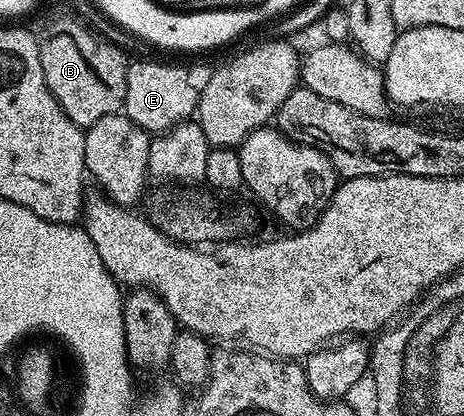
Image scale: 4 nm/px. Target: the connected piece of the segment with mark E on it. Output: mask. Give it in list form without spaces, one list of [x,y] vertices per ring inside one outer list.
[[[133,62],[128,69],[128,76],[126,77],[126,97],[124,98],[124,106],[122,108],[123,114],[130,117],[130,121],[137,123],[140,128],[149,133],[167,133],[181,121],[188,121],[195,116],[196,105],[198,102],[198,87],[197,84],[192,84],[192,79],[180,67],[175,67],[172,63],[135,63]]]

